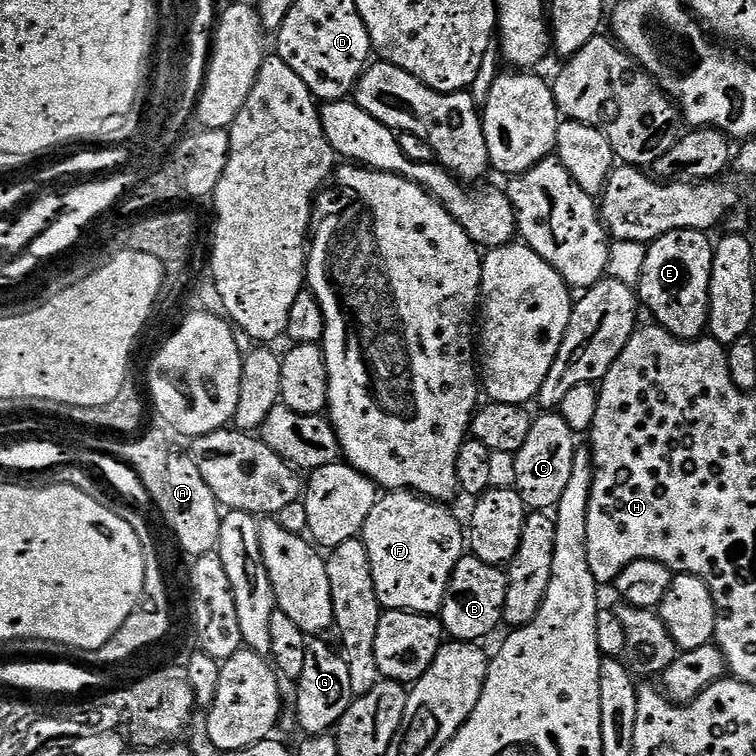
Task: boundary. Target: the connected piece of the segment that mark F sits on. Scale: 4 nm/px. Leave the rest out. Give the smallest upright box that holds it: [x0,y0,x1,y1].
[362,491,466,616]

